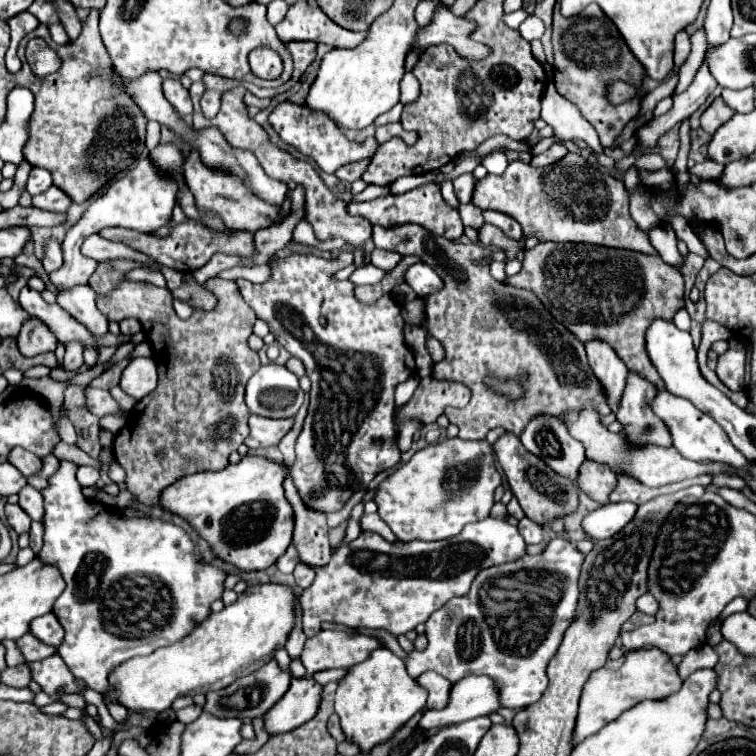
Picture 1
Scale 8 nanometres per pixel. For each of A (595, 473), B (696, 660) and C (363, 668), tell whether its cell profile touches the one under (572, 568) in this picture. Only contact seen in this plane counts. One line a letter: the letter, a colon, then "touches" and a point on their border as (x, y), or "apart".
A: apart
B: apart
C: touches (407, 671)

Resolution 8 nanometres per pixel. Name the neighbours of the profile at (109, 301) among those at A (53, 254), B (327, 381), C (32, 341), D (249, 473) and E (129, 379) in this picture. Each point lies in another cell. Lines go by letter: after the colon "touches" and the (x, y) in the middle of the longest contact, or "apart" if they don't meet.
A: apart
B: touches (245, 301)
C: apart
D: touches (189, 474)
E: touches (156, 374)

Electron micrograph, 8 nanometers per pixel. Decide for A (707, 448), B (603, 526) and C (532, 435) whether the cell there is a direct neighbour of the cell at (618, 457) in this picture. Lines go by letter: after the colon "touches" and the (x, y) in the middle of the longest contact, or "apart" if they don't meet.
A: touches (683, 455)
B: apart
C: touches (575, 437)

